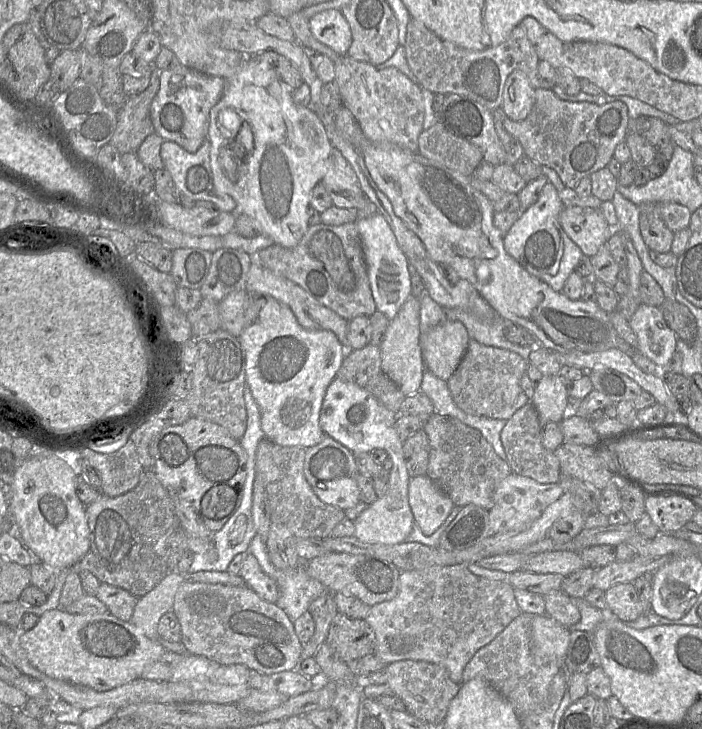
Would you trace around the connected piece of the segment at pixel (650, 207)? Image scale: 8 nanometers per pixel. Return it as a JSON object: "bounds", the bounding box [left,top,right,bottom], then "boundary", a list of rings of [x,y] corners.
{"bounds":[639,203,674,253],"boundary":[[[649,203],[639,206],[640,232],[650,250],[658,253],[668,253],[671,250],[674,233],[660,217],[656,204]]]}

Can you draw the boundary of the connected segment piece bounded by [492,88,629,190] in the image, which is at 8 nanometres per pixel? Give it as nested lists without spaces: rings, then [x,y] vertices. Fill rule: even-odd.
[[[535,89],[532,110],[524,120],[509,119],[501,107],[492,112],[494,120],[501,121],[504,129],[520,142],[524,155],[540,166],[546,166],[556,171],[564,186],[573,190],[580,180],[607,166],[613,157],[616,146],[623,142],[628,134],[628,108],[623,102],[615,101],[603,105],[568,102],[559,99],[551,89]]]

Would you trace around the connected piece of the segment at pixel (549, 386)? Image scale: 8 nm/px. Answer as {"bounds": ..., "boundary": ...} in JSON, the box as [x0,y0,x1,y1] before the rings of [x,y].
{"bounds":[531,375,569,423],"boundary":[[[543,375],[534,388],[531,404],[539,420],[560,423],[569,412],[566,385],[559,375]]]}

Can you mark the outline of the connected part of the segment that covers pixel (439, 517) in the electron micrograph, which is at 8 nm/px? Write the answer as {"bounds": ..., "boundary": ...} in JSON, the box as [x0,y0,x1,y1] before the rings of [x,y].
{"bounds":[408,476,455,536],"boundary":[[[428,476],[410,477],[408,500],[416,525],[427,536],[448,518],[455,504]]]}

